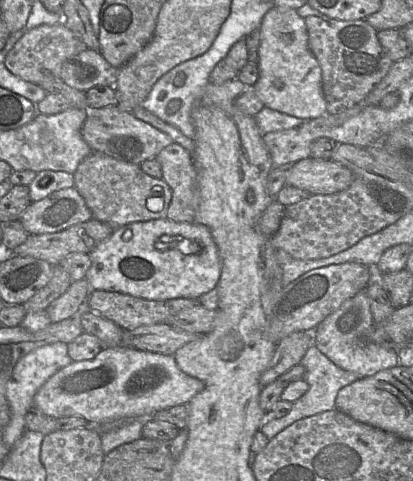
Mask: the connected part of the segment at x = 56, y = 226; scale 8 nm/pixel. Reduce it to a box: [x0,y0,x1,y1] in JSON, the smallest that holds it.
[19,187,93,235]

